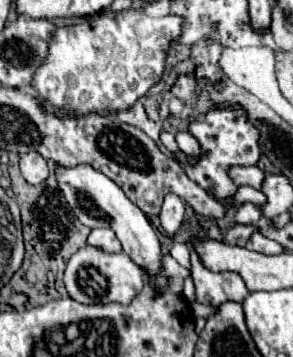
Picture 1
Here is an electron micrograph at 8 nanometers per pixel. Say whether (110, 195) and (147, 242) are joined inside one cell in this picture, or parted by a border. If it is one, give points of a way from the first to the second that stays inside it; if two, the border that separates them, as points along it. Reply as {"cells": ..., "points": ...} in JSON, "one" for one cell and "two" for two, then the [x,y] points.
{"cells":"one","points":[[130,218]]}

